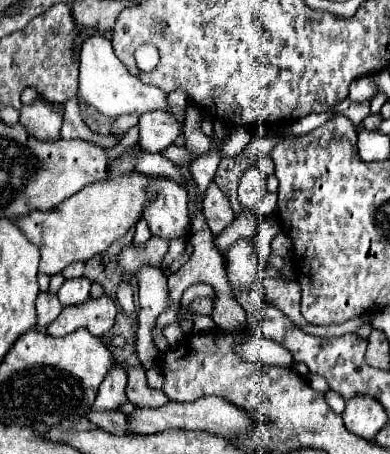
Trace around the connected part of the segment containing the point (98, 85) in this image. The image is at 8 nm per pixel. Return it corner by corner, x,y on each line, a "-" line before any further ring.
93,34
79,46
79,98
93,106
107,118
119,118
125,114
143,114
147,110
165,110
167,98
163,90
139,82
131,76
121,60
113,54
111,40

